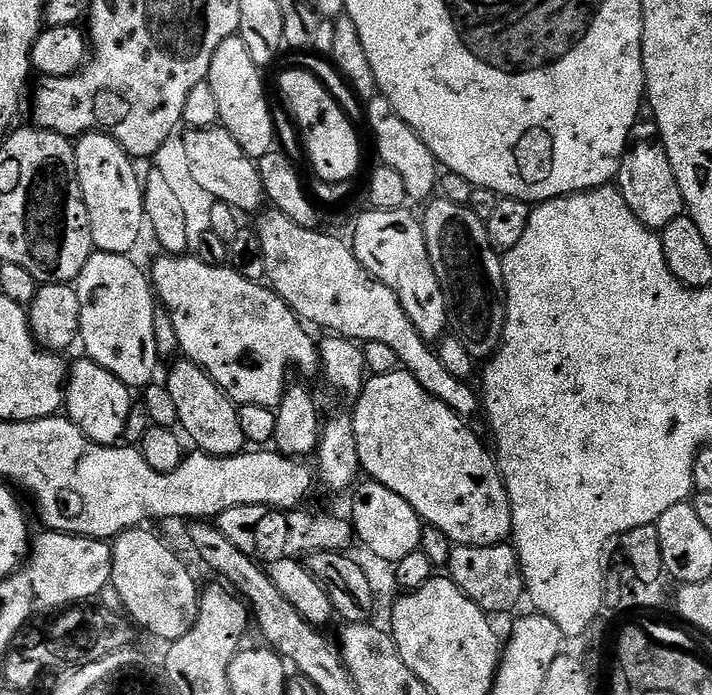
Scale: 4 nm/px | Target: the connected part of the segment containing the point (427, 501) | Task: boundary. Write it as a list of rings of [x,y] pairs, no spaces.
[[[397,370],[381,376],[369,375],[351,413],[361,469],[371,479],[394,490],[394,494],[406,498],[425,525],[442,530],[453,545],[490,546],[503,544],[511,537],[512,507],[493,453],[489,449],[487,452],[483,442],[468,429],[469,421],[450,410],[446,402],[434,398],[434,394],[422,390],[411,372]]]

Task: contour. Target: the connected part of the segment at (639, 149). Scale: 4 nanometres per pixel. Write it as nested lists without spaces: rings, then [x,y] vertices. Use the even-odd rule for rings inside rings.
[[[640,120],[630,130],[628,148],[620,159],[620,173],[616,175],[615,183],[622,198],[626,198],[626,206],[630,206],[630,210],[650,229],[663,230],[670,222],[674,222],[674,218],[685,215],[682,190],[678,186],[678,178],[674,178],[674,166],[670,166],[666,146],[662,142],[658,126],[652,120]]]

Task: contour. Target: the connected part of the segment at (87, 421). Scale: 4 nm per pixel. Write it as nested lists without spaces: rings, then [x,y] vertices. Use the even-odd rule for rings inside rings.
[[[81,358],[81,360],[76,360],[73,364],[67,365],[63,411],[68,419],[74,422],[74,426],[78,426],[78,430],[82,430],[82,434],[86,434],[86,438],[90,438],[94,442],[119,445],[124,440],[126,418],[130,418],[130,410],[134,403],[132,396],[134,396],[133,389],[121,382],[114,374],[110,374],[110,370],[98,366],[98,362]]]

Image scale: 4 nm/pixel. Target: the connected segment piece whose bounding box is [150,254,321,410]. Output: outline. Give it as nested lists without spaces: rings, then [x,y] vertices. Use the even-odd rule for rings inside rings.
[[[185,254],[183,256],[158,255],[150,269],[150,283],[155,295],[158,297],[159,303],[172,315],[174,330],[178,334],[178,342],[180,343],[180,352],[183,353],[187,359],[193,360],[202,371],[206,372],[215,384],[237,405],[253,404],[254,406],[266,406],[267,408],[275,410],[279,408],[280,401],[284,398],[284,390],[290,383],[288,368],[297,368],[304,376],[312,376],[315,372],[317,375],[317,373],[321,371],[320,349],[317,341],[315,339],[312,341],[311,334],[307,332],[309,329],[305,327],[300,317],[292,311],[292,308],[288,304],[284,303],[284,299],[280,297],[278,293],[272,291],[271,287],[265,286],[263,283],[255,280],[242,278],[242,274],[238,274],[230,266],[223,268],[206,266],[206,262],[202,262],[195,254]]]

